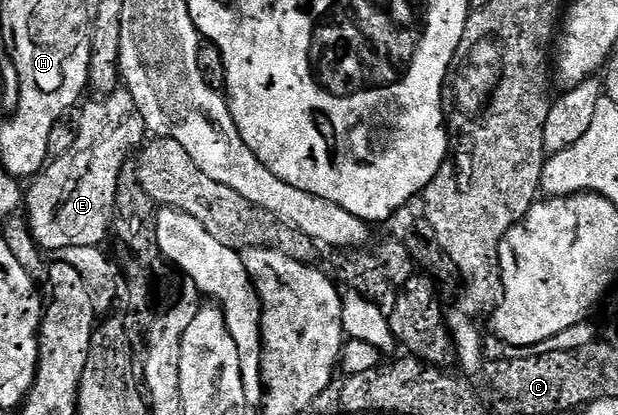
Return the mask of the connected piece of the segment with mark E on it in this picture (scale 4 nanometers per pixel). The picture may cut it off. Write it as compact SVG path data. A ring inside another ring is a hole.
M126 89L104 95L95 102L99 103L82 104L83 124L78 124L73 149L69 149L65 157L51 159L34 176L32 187L28 186L25 191L27 224L36 242L47 253L58 253L69 246L104 246L113 227L121 169L144 146L149 135Z

